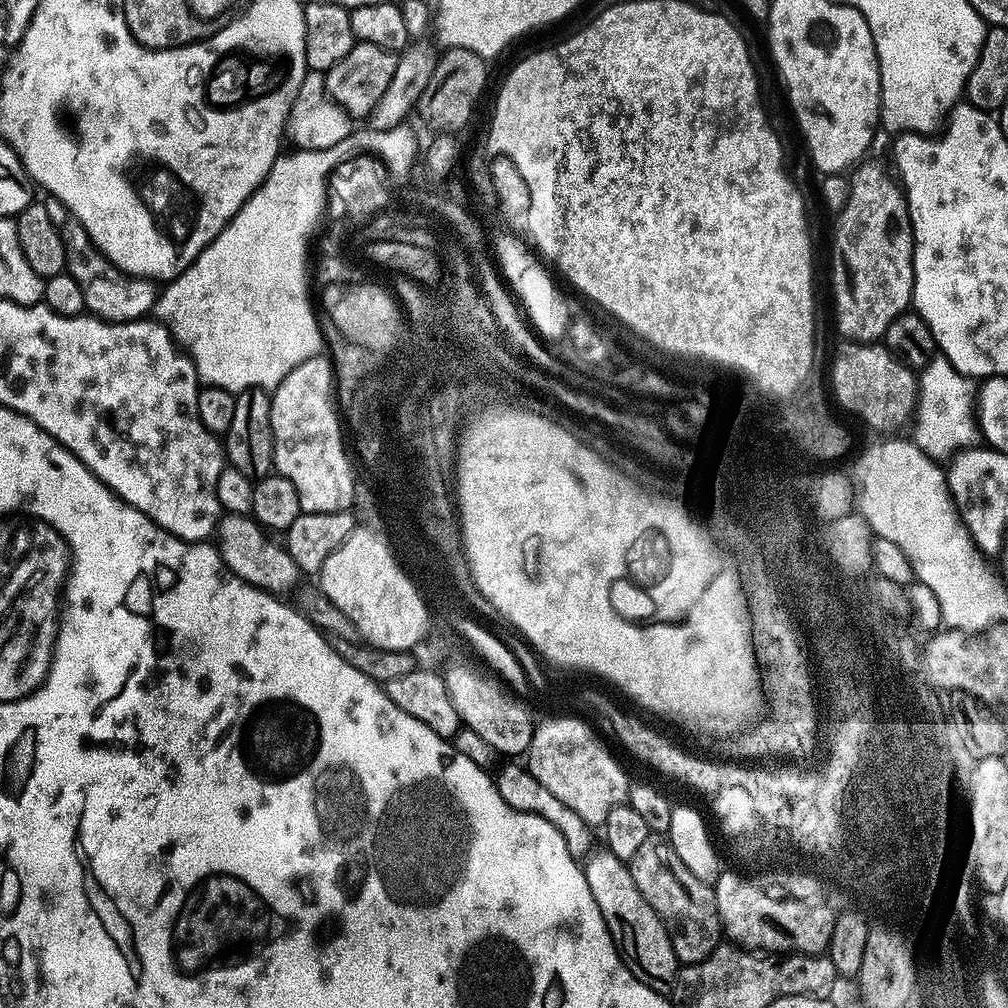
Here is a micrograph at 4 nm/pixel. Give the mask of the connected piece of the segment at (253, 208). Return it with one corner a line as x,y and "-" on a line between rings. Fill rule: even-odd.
292,150
285,151
284,154
288,157
288,164
284,164
281,156
278,157
280,164
274,162
270,174
266,174
266,178
260,183
258,190
240,207
238,214
234,214
232,221
200,251
198,258
191,266
181,276
177,276
175,280
171,281
165,287
168,288
165,292
163,289
157,295
154,305
155,319
167,328
172,339
191,358
192,365
196,367
197,377
205,385
224,388
233,394
247,392
250,388
274,390
280,385
282,378
286,378
286,374
290,374
290,370
294,370
294,366
321,355
326,344
324,335
320,332
317,313
312,313
312,308
308,305
308,284
310,285
310,245
321,227
320,219
324,216
324,207
327,206
328,200
330,202
330,172
316,172
316,184
308,184
308,192
304,192
304,180
296,180
296,176
300,176
300,168
304,168
304,160
292,160
-
265,180
272,180
272,184
276,184
276,188
268,188

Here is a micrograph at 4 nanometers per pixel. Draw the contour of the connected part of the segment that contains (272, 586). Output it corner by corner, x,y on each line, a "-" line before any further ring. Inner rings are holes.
221,515
220,522
216,525
214,540
218,545
221,558
224,559
225,568
248,584
252,584
256,588
263,588
264,591
273,594
284,594
280,592
286,591
287,588
295,589
297,587
296,579
301,579
302,573
297,568
294,558
290,558
286,549
274,546
266,538
264,529
251,515

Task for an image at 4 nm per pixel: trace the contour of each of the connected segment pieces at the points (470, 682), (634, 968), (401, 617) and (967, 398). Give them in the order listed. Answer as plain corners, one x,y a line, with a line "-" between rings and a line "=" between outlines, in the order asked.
472,668
445,671
443,677
450,702
454,702
454,710
458,710
461,725
474,730
474,734
480,735
485,742
490,742
497,754
504,755
505,752
508,758
523,757
532,741
534,719
499,679
488,676
483,676
=
610,851
598,852
587,857
583,870
590,886
590,894
594,894
598,910
602,910
602,918
616,940
624,963
638,979
650,986
650,990
671,993
678,984
678,961
666,926
650,902
642,898
638,886
634,886
631,867
625,861
614,858
=
366,532
357,535
350,534
330,558
321,566
318,573
318,587
326,594
326,598
342,610
346,617
350,618
356,628
357,637
363,643
371,644
374,648
382,650
402,650
403,652
415,649
415,644
428,632
428,618
430,610
420,607
420,599
412,591
412,586
397,571
396,565
388,556
387,549
380,544
375,537
369,536
=
938,354
938,362
934,362
930,370
922,370
918,376
915,424
914,443
937,462
947,461
957,453
973,447
982,436
978,423
977,381
954,370
949,361
942,362
942,354

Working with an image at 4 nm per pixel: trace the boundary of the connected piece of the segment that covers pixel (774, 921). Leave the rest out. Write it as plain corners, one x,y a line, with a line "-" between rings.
733,872
722,873
716,880
714,891
718,902
720,927
731,943
749,950
763,950
768,954
820,954
827,949
837,913
823,908
818,902
812,902
802,909
799,909
798,904
776,904
776,901
768,900
767,896
761,896
756,889
740,884

